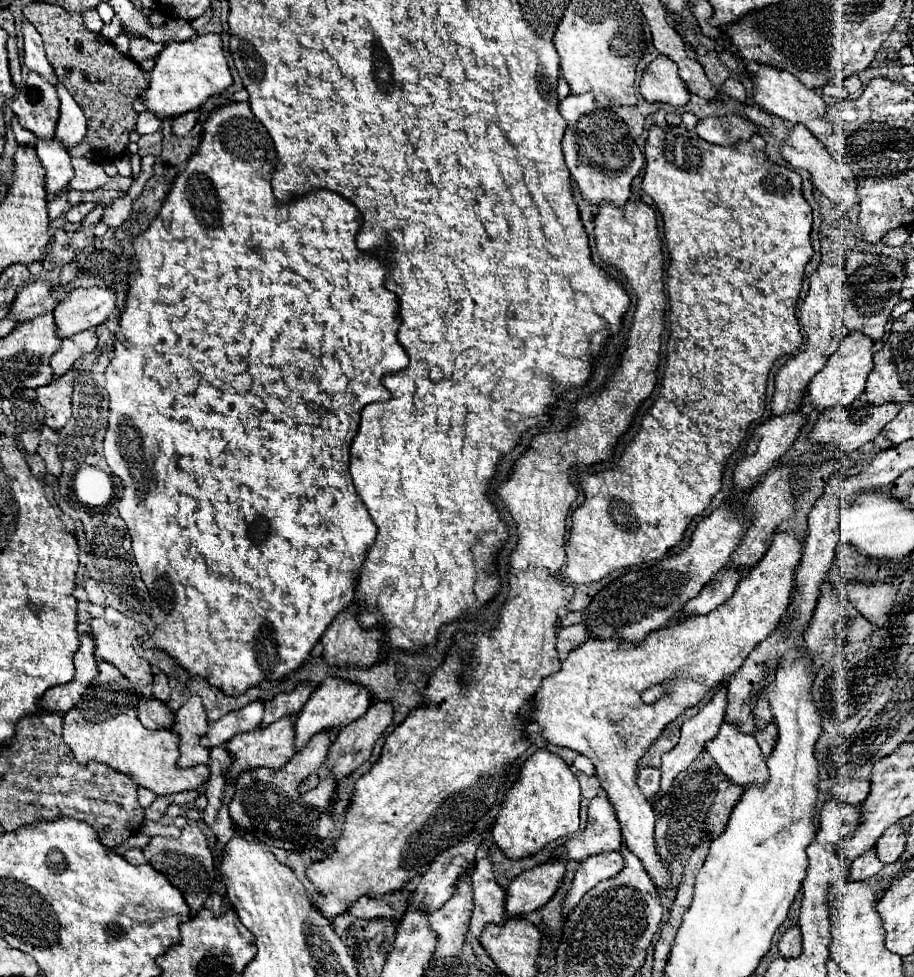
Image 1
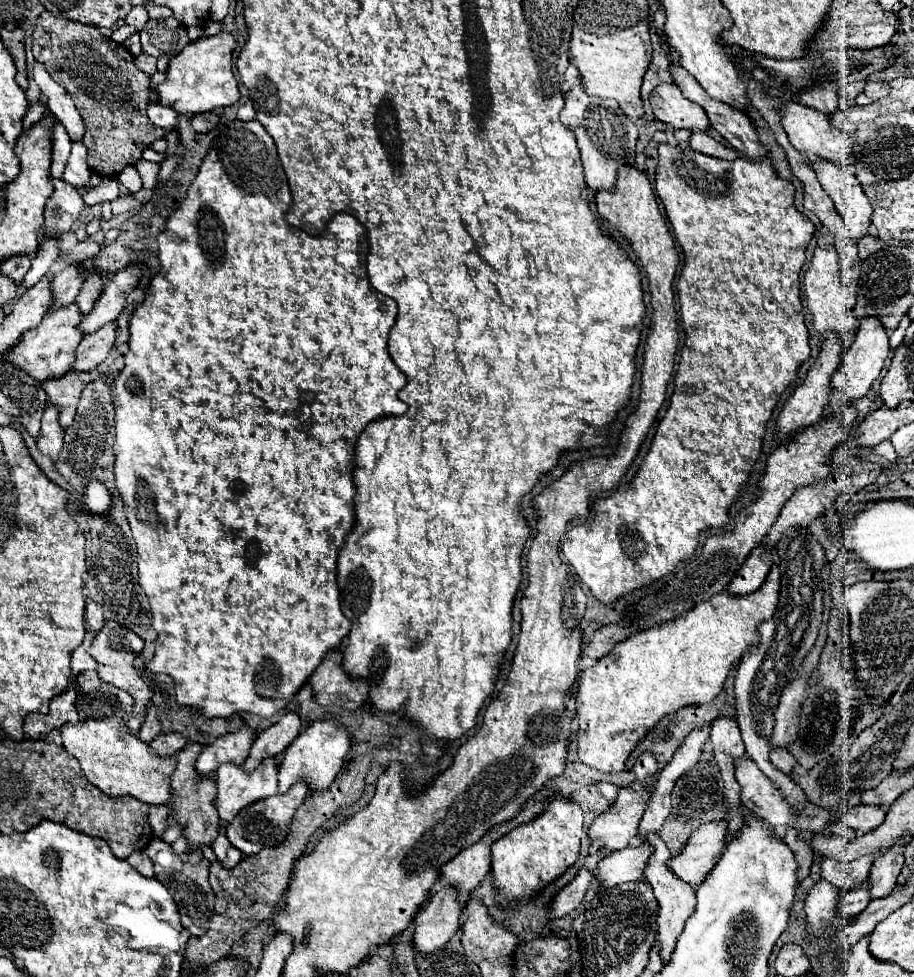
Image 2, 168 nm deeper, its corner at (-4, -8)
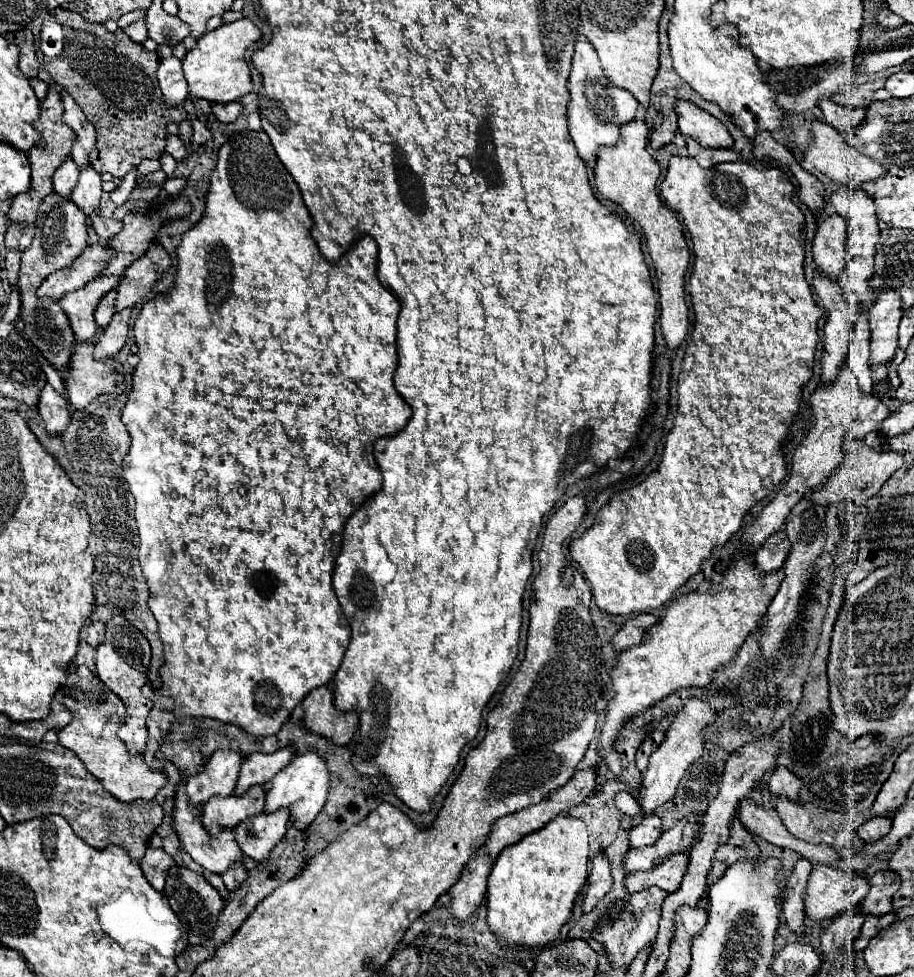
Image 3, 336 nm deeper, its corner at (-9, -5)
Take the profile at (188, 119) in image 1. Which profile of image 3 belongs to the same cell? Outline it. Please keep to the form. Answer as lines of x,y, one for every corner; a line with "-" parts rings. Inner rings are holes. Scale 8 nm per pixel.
233,101
233,103
229,103
229,105
213,105
211,111
213,111
213,117
215,117
217,121
221,121
221,123
231,123
231,121
235,121
235,119
239,117
239,113
241,113
241,103
239,103
239,101

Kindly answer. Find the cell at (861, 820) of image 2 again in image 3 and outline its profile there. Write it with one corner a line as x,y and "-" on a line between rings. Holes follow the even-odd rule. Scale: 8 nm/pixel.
871,817
859,827
859,837
863,841
877,841
891,829
891,817

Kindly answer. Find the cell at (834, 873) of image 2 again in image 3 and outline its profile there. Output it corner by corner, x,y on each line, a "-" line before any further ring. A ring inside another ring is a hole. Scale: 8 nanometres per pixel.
813,865
805,897
805,915
831,919
845,909
857,907
869,891
865,875
845,873
829,865

